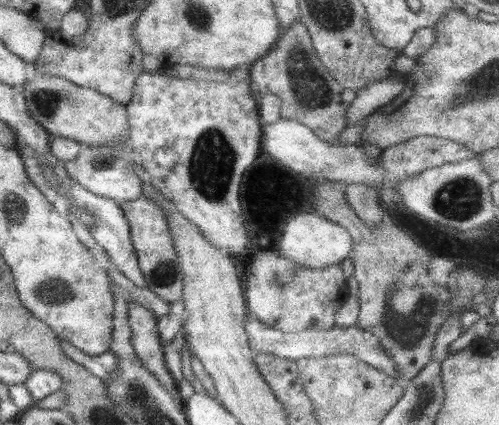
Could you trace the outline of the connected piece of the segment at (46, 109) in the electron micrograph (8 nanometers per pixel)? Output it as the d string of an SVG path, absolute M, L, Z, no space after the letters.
M31 67L28 82L24 85L22 94L26 99L29 117L39 123L51 137L66 137L82 145L101 145L102 147L122 139L131 146L126 134L129 130L126 104L117 103L100 91L81 87L63 77L40 73Z

